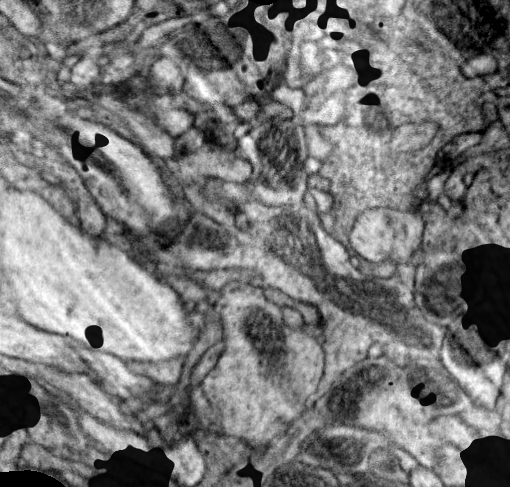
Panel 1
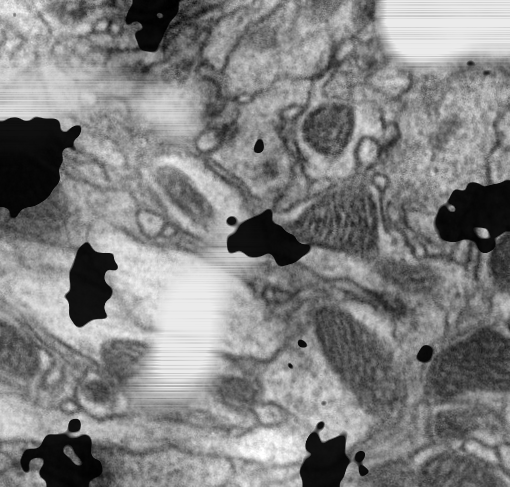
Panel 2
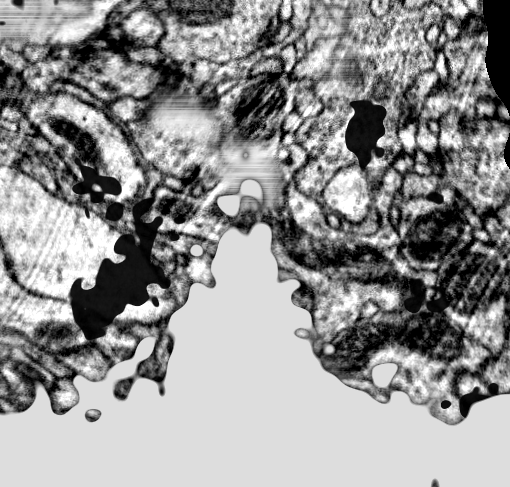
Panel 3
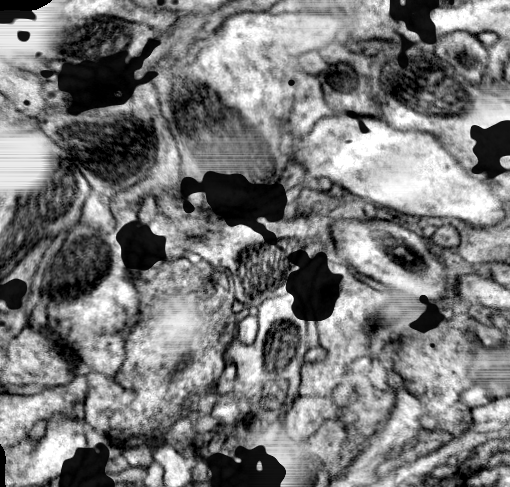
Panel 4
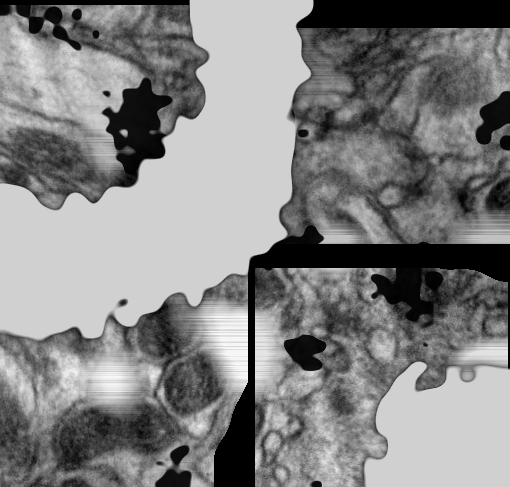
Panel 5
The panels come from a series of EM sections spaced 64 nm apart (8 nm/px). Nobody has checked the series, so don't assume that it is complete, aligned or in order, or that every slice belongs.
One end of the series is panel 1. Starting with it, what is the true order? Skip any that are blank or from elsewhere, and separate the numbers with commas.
1, 3, 5, 2, 4

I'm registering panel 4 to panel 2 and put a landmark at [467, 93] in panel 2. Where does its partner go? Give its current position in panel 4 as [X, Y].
[155, 413]

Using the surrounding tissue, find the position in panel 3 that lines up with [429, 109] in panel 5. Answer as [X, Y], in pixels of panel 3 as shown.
[181, 20]

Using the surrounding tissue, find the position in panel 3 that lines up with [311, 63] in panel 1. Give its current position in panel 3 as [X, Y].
[301, 17]

